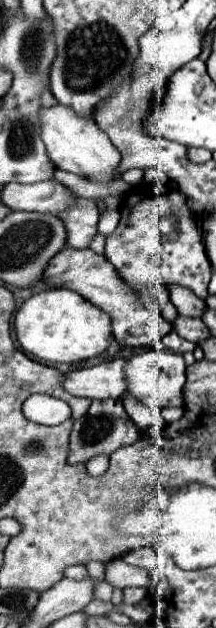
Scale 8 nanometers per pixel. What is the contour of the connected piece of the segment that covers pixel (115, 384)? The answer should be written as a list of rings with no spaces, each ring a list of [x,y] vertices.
[[[124,358],[116,360],[106,360],[90,368],[74,370],[66,374],[62,386],[66,392],[80,396],[80,398],[90,398],[90,400],[106,400],[106,398],[120,398],[128,382],[124,378]]]

